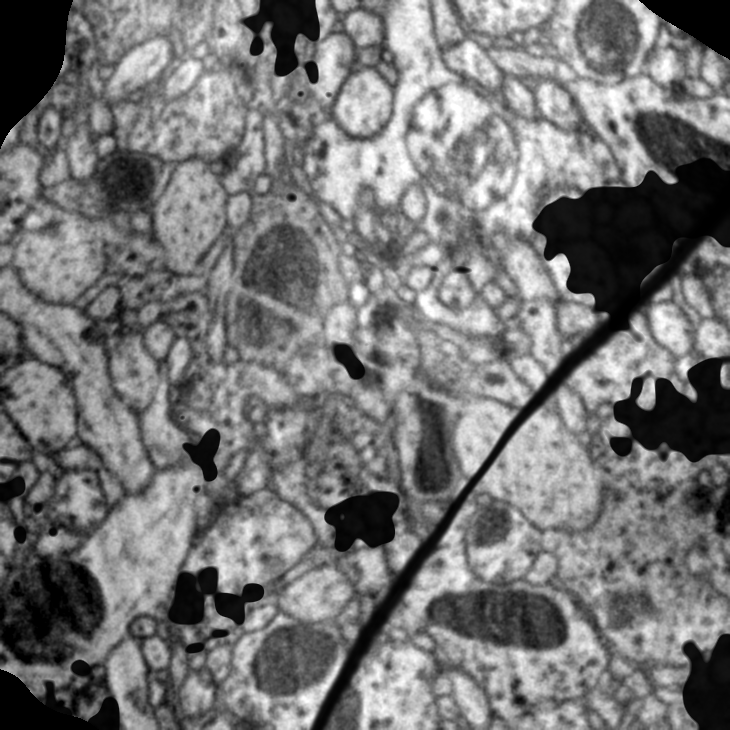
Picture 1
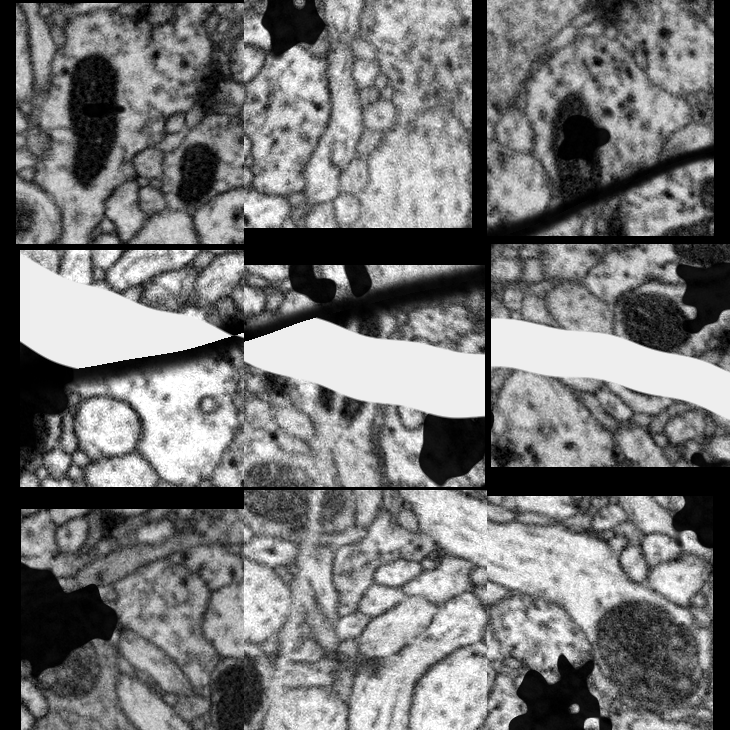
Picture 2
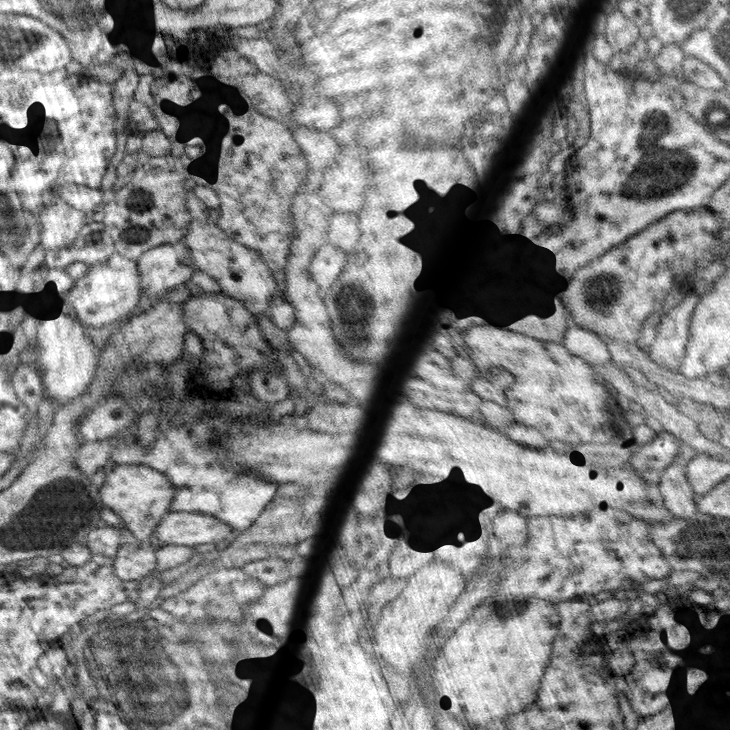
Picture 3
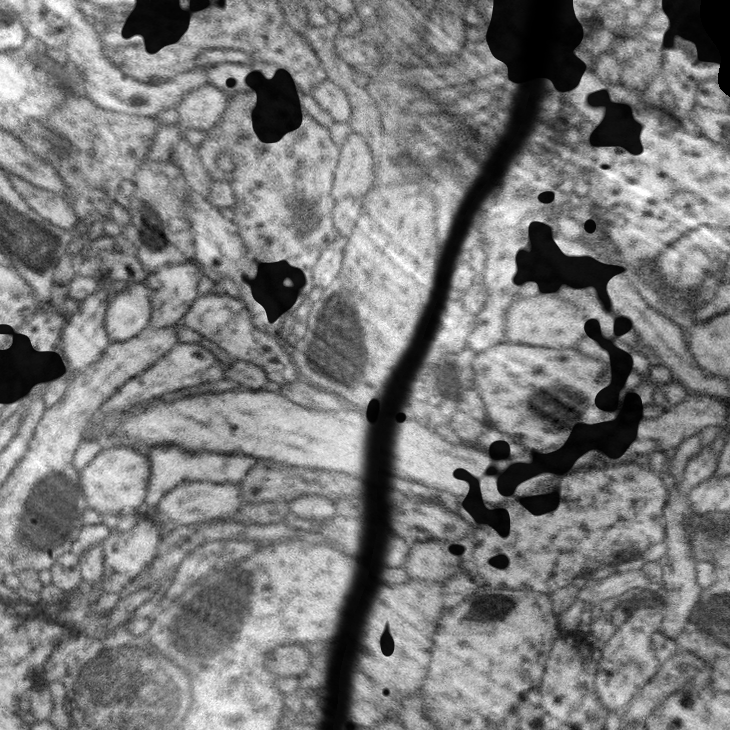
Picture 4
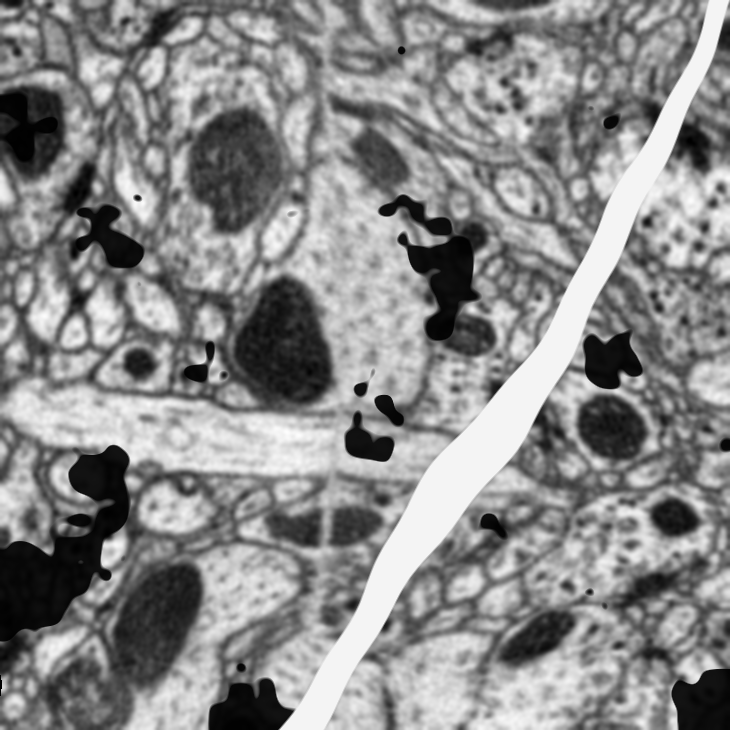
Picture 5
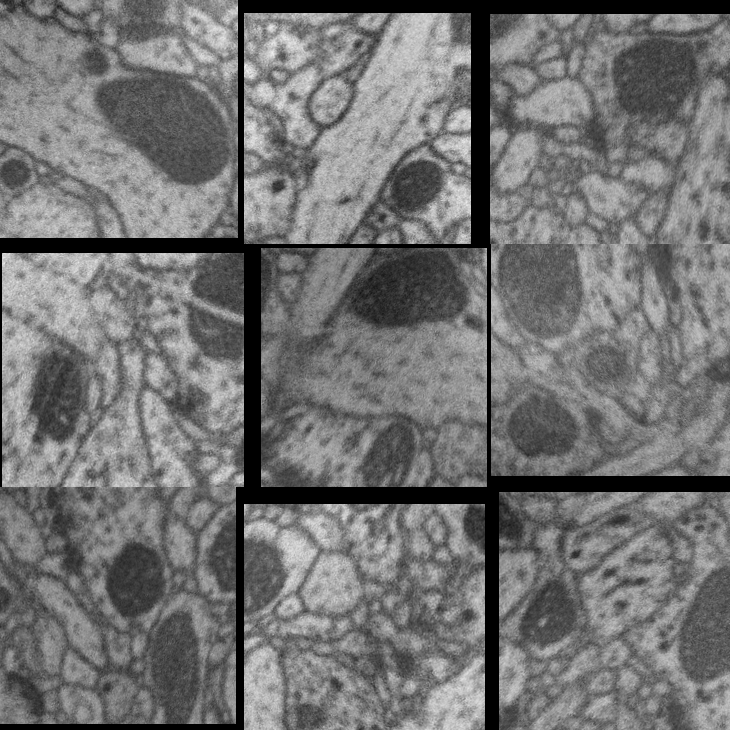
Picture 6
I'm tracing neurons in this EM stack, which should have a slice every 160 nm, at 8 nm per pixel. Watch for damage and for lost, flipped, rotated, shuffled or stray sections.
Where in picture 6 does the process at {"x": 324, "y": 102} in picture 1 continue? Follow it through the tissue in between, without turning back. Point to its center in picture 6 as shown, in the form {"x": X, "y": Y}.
{"x": 258, "y": 206}

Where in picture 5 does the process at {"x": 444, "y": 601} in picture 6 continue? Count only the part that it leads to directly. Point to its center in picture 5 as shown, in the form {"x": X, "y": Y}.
{"x": 519, "y": 189}

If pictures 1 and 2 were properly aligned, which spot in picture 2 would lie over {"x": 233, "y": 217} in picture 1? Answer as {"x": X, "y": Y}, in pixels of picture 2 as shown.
{"x": 246, "y": 552}

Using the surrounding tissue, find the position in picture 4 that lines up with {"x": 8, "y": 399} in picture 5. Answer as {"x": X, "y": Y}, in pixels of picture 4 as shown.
{"x": 43, "y": 397}

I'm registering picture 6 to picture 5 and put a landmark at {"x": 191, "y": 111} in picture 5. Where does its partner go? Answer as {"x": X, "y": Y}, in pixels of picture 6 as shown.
{"x": 588, "y": 256}

